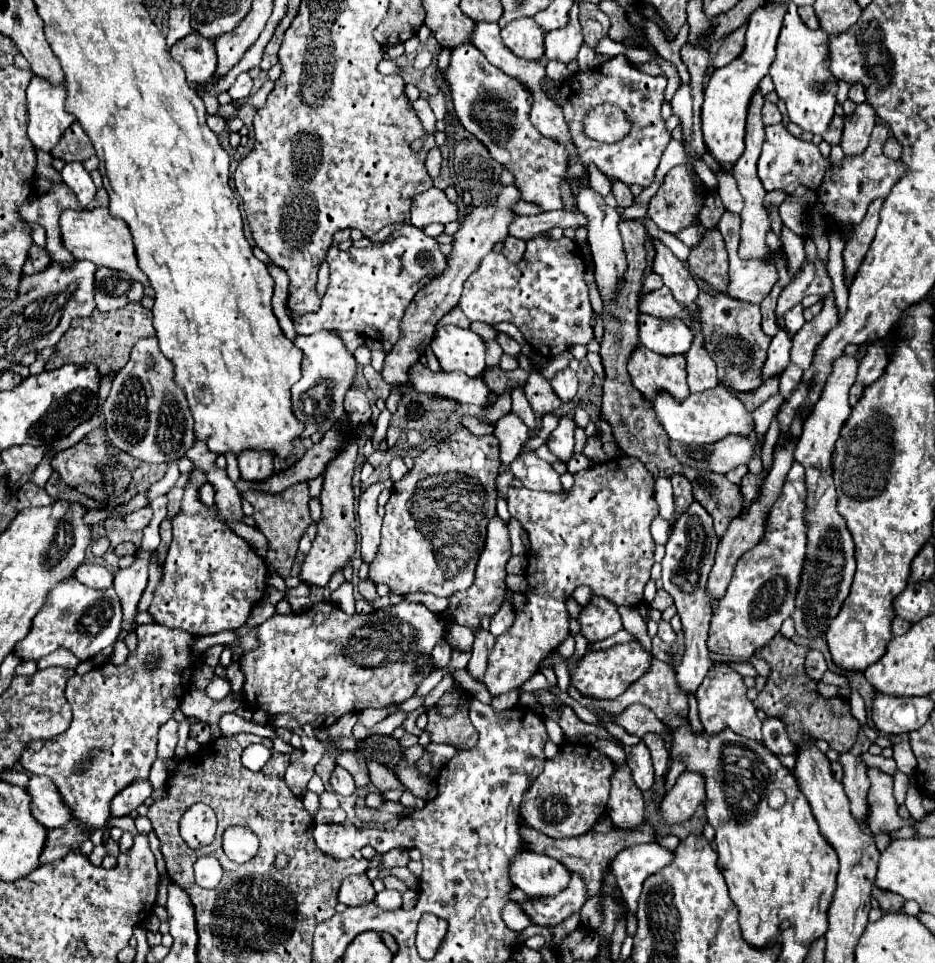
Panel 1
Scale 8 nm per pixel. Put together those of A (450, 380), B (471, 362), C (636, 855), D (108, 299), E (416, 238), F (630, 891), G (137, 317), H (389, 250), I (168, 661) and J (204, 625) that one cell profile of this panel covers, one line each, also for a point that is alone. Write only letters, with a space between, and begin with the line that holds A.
A
B
C F
D
E H
G
I
J

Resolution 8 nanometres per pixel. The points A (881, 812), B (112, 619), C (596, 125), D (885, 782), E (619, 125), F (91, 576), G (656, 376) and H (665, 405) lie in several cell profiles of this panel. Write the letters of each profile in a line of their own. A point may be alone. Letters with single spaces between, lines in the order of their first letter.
A D
B
C E
F
G
H

